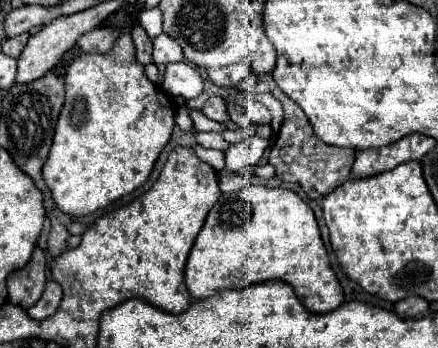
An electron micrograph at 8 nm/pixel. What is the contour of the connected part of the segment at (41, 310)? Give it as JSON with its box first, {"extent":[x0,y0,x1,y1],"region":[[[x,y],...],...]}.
{"extent":[27,281,63,319],"region":[[[47,281],[43,297],[27,311],[27,315],[31,319],[47,319],[47,317],[51,317],[57,311],[57,307],[61,303],[61,297],[63,297],[61,287],[55,281]]]}

